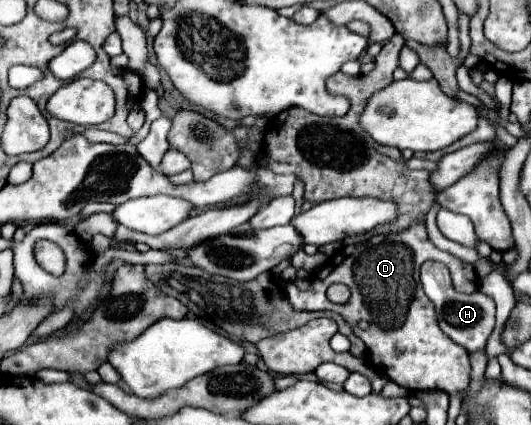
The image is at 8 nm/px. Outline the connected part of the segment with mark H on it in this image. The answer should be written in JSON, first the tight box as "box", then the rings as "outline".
{"box":[421,262,495,354],"outline":[[[425,262],[421,266],[421,282],[423,282],[425,294],[429,296],[429,300],[433,302],[433,306],[437,310],[437,320],[439,320],[441,330],[451,340],[461,344],[469,354],[485,348],[485,342],[495,328],[495,302],[479,290],[473,294],[455,292],[455,288],[451,284],[451,276],[447,274],[445,264],[441,264],[441,262]]]}

